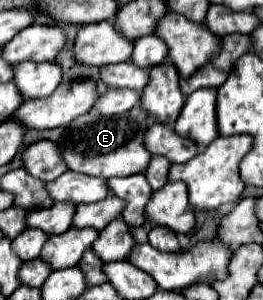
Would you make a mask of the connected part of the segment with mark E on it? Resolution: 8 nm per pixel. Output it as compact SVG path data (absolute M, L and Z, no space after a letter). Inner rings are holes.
M135 107L127 113L119 115L97 115L97 111L89 111L73 121L57 141L61 157L67 165L67 169L111 179L111 177L129 177L133 173L143 173L151 155L143 147L143 133L149 127L147 113L141 107Z

